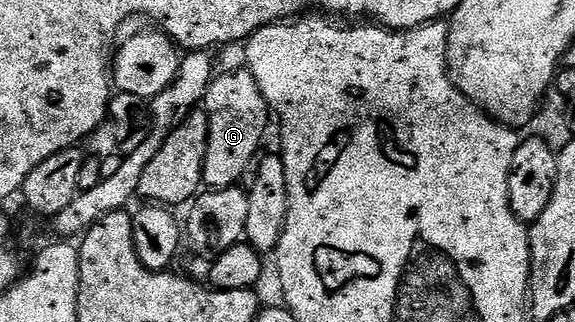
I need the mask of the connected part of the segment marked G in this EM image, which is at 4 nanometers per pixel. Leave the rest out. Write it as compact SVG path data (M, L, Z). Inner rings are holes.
M240 69L231 71L228 75L216 74L201 107L207 112L209 121L203 166L204 184L211 189L234 187L242 180L245 169L249 169L249 165L256 162L260 154L259 146L263 143L263 134L267 131L267 119L269 120L265 97L250 71Z

